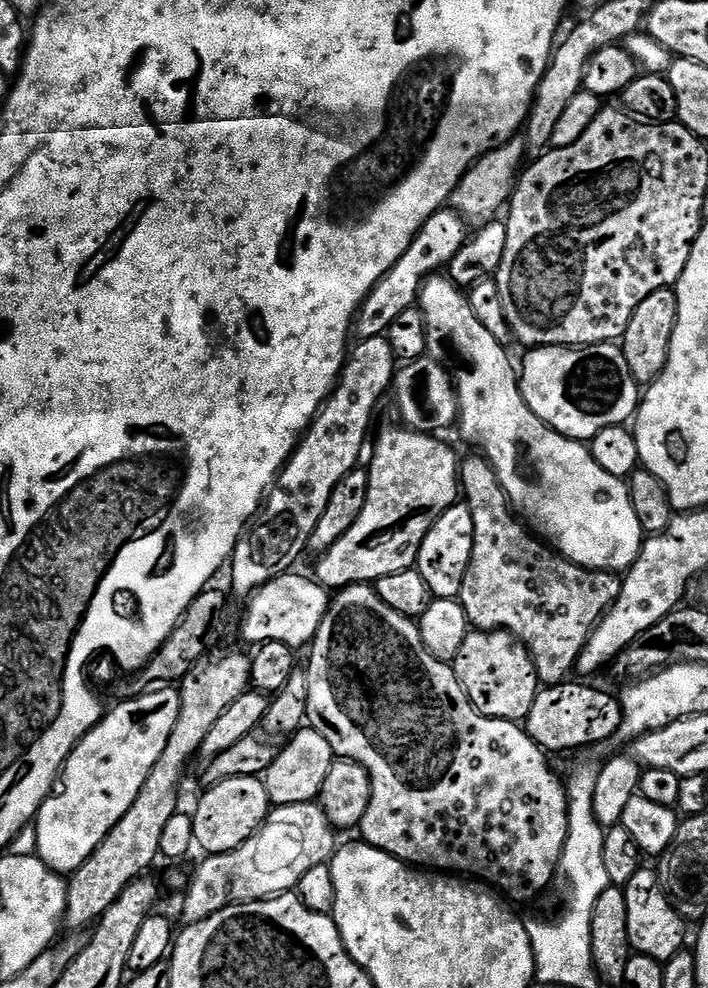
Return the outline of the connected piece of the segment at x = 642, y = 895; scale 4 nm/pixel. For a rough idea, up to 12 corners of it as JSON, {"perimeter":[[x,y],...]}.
{"perimeter":[[641,867],[628,884],[633,953],[661,962],[685,947],[686,921],[659,875]]}

